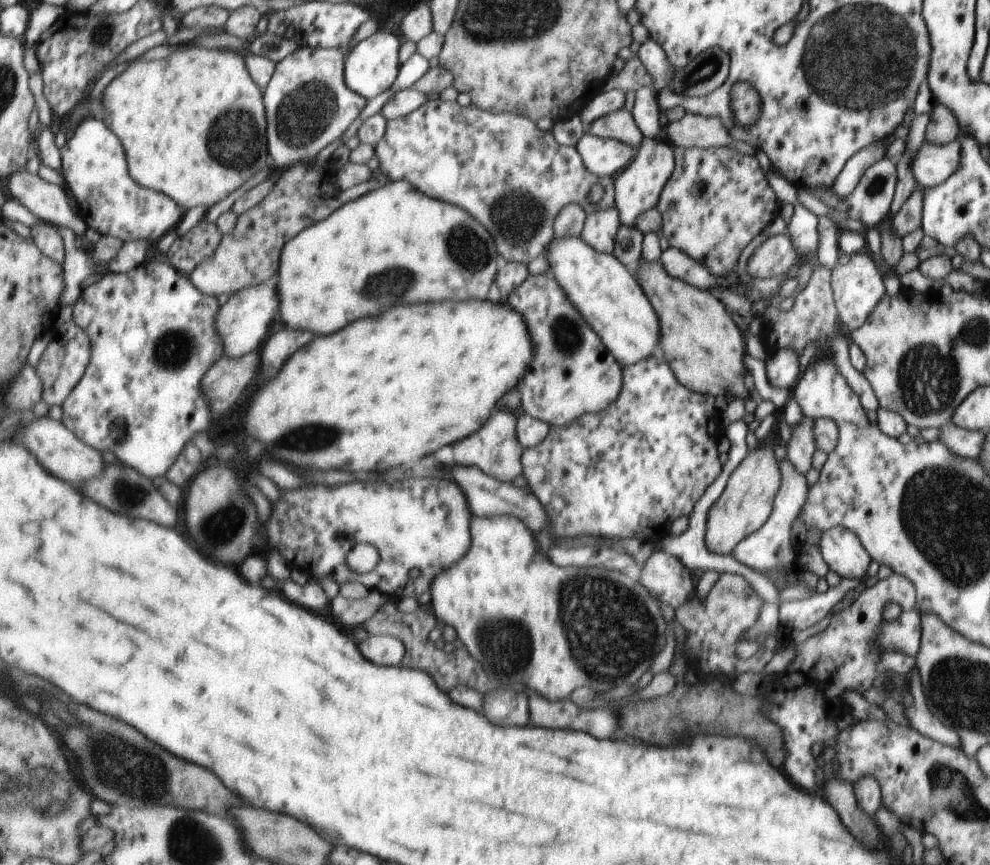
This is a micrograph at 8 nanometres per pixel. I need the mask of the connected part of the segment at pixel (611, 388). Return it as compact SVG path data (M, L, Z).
M550 273L529 274L526 280L516 286L508 296L506 303L522 314L533 336L535 357L530 370L526 373L525 380L518 385L521 394L522 408L528 415L552 426L570 426L580 420L586 413L599 414L608 409L614 402L622 388L621 364L614 355L600 342L600 338L593 327L581 314L581 311L570 302L569 295Z

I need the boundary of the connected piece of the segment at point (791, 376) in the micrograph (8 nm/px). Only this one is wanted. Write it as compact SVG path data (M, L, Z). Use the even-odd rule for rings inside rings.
M788 348L770 351L770 355L765 361L768 383L773 387L792 390L798 374L800 374L798 357L794 350L788 350Z

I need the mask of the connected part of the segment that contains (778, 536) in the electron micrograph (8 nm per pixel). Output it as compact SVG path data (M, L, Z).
M786 457L782 460L782 470L784 471L784 480L781 492L777 496L773 516L756 533L741 541L731 554L740 564L749 566L753 570L762 570L762 572L770 572L770 570L778 568L786 570L786 568L790 568L790 564L795 560L795 553L799 551L799 549L794 550L793 548L793 525L796 524L802 505L806 502L809 483L805 475L800 474Z

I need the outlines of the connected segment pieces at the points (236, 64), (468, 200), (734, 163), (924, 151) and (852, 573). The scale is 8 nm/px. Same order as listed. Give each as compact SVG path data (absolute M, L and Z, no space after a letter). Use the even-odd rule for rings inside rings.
M202 46L192 47L184 51L177 51L166 58L159 60L134 60L122 74L116 76L103 92L102 103L104 105L103 121L122 139L129 158L130 172L142 186L153 188L169 194L185 211L192 210L196 206L216 206L228 196L232 196L236 190L240 190L245 182L250 182L258 172L262 172L270 164L270 150L268 150L269 118L266 106L264 106L265 91L257 83L250 72L246 56L232 49L208 49Z
M440 98L435 100L427 100L420 106L403 116L394 120L387 120L386 130L384 130L384 136L380 138L380 142L375 146L375 155L379 160L379 169L382 174L385 174L386 178L390 181L408 181L417 187L420 191L423 191L426 195L434 197L435 199L442 199L444 202L454 202L454 205L462 207L492 234L498 250L502 253L502 258L506 258L507 262L521 262L528 264L532 262L534 258L540 257L548 249L550 241L553 240L555 234L553 230L554 220L565 206L580 204L585 211L598 212L598 210L608 210L615 206L616 201L616 183L614 178L601 178L591 172L584 163L584 159L581 157L581 153L577 150L577 147L562 146L556 142L554 134L552 132L542 132L533 119L526 118L514 113L494 114L490 111L482 110L481 107L468 106L467 108L460 107L456 101L445 101ZM601 185L604 188L604 194L602 199L597 203L591 203L589 201L589 194L592 186Z
M734 146L722 148L677 147L676 168L661 193L656 210L661 212L663 235L669 246L686 252L690 258L702 262L712 274L722 276L734 268L740 252L762 232L764 226L778 214L778 198L756 160L755 154L742 154Z
M958 140L942 146L924 141L920 150L913 154L912 172L919 186L934 188L944 185L961 169L963 151Z
M840 526L822 532L818 544L828 568L840 578L861 578L866 576L872 555L854 531Z

